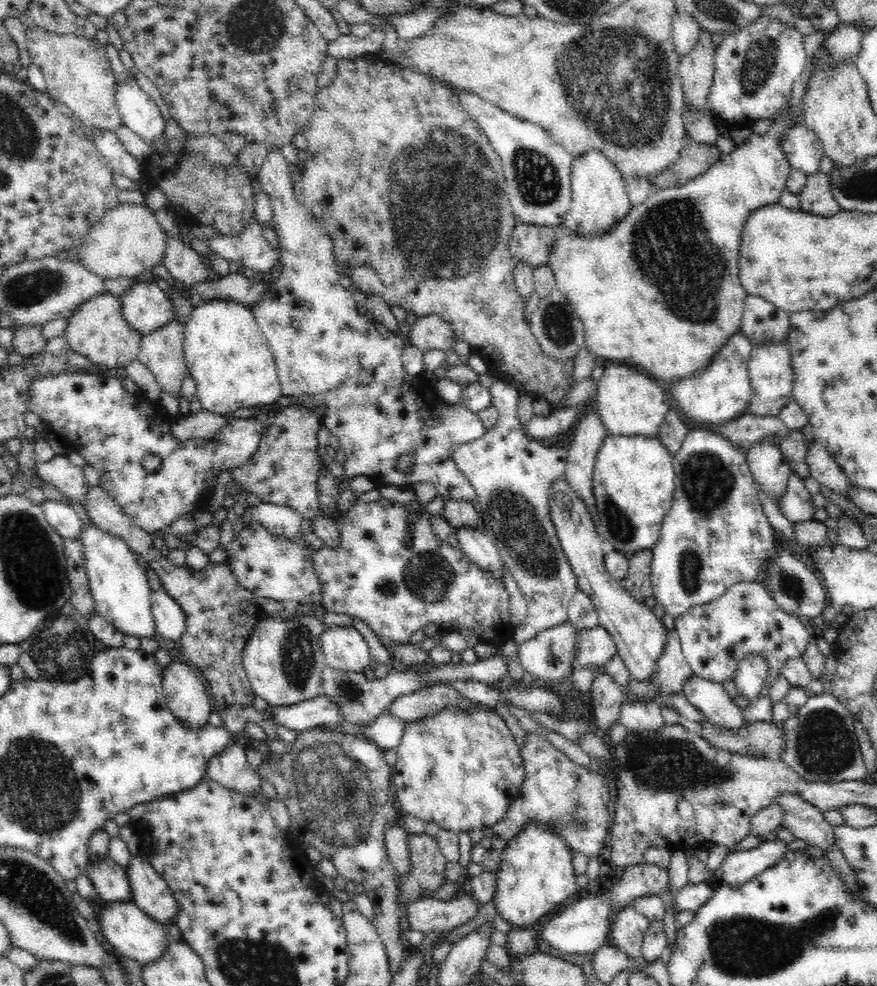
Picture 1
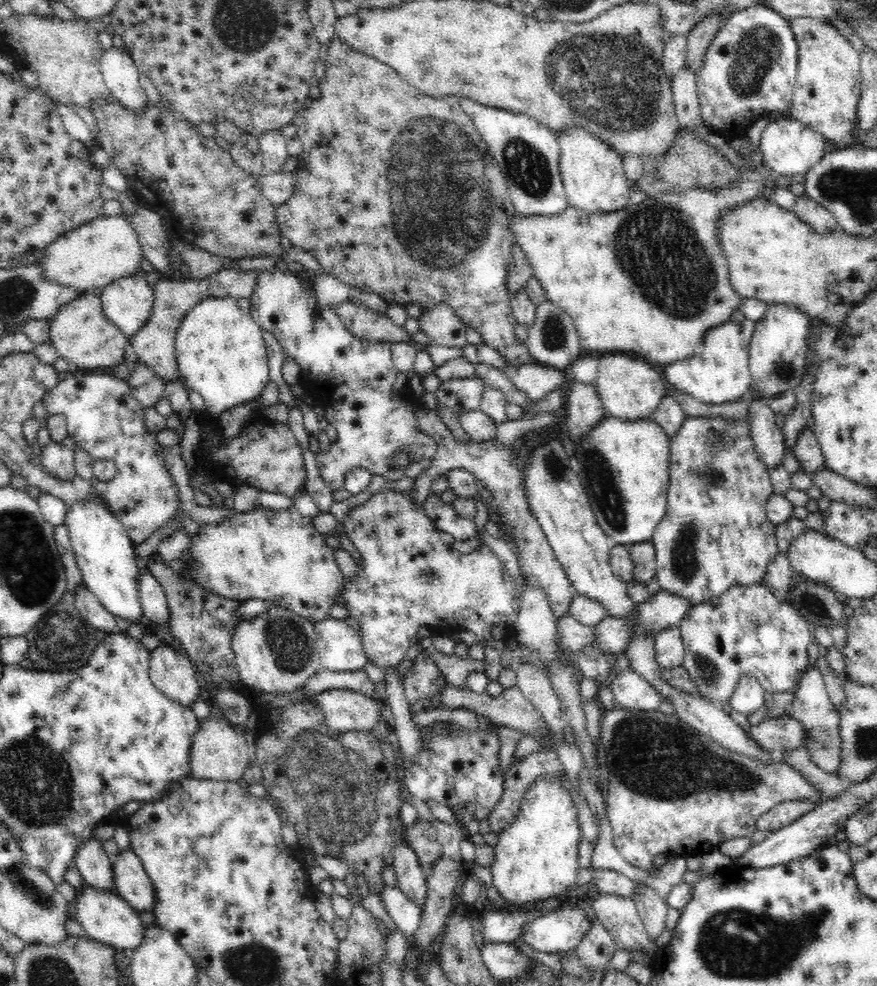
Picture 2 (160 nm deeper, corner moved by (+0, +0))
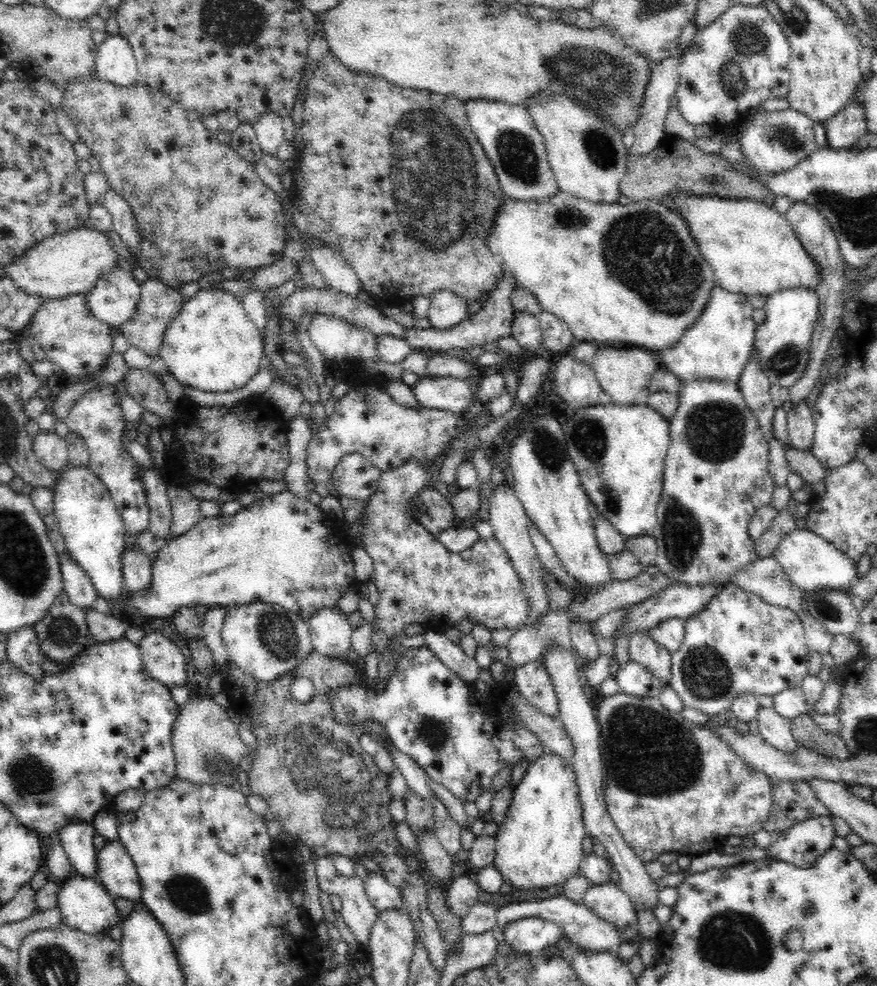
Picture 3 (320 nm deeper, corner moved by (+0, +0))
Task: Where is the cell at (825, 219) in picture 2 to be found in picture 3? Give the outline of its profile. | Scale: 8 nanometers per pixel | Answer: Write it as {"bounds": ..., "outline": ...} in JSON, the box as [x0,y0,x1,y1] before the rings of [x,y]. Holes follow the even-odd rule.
{"bounds":[785,202,844,408],"outline":[[[793,202],[792,206],[785,212],[788,224],[795,230],[798,241],[807,250],[808,256],[817,264],[819,274],[821,274],[819,283],[815,290],[820,297],[820,312],[818,312],[818,322],[814,326],[812,332],[812,340],[810,340],[810,360],[804,374],[789,388],[789,400],[796,408],[800,403],[804,402],[808,394],[814,390],[818,377],[824,374],[824,360],[828,355],[830,342],[834,338],[836,330],[841,326],[842,316],[844,316],[844,267],[843,258],[839,251],[838,239],[831,224],[824,218],[811,204],[805,202]]]}

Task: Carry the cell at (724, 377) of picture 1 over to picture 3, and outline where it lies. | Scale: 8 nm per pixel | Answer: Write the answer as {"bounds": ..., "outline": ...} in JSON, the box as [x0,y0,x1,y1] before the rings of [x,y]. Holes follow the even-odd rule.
{"bounds":[656,284,757,382],"outline":[[[720,284],[714,285],[708,302],[696,322],[686,329],[673,347],[656,352],[660,365],[681,381],[718,379],[737,382],[745,362],[754,349],[757,327],[752,318],[754,309],[748,295],[728,292]]]}

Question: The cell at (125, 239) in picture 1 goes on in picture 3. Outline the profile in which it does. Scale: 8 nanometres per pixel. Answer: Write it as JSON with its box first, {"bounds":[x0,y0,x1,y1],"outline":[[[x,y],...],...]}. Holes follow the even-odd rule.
{"bounds":[2,227,118,299],"outline":[[[87,227],[50,236],[35,244],[11,263],[2,266],[2,276],[7,276],[20,290],[44,299],[63,299],[84,295],[94,288],[103,272],[118,266],[118,253],[110,245],[108,232]]]}

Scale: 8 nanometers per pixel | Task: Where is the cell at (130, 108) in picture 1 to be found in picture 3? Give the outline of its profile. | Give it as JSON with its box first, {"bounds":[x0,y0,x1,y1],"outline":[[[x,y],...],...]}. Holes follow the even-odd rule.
{"bounds":[95,33,142,88],"outline":[[[108,33],[98,45],[95,73],[98,78],[120,88],[130,88],[142,80],[130,43],[116,34]]]}

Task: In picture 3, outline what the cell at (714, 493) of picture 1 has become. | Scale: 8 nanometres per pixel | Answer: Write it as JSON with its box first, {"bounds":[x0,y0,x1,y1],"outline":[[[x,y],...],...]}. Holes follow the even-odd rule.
{"bounds":[650,379,774,588],"outline":[[[692,379],[689,381],[681,381],[681,393],[679,394],[679,403],[672,419],[669,420],[670,429],[670,446],[666,455],[666,464],[663,473],[663,489],[662,496],[658,502],[656,510],[656,526],[651,530],[650,534],[657,540],[657,557],[656,565],[660,571],[668,576],[673,584],[684,584],[686,586],[708,586],[708,584],[716,584],[724,588],[730,583],[730,578],[738,572],[742,572],[746,566],[750,566],[757,558],[755,553],[755,540],[747,535],[747,526],[752,516],[756,514],[758,508],[770,505],[774,487],[774,481],[768,471],[769,466],[769,442],[765,437],[765,433],[758,423],[758,417],[752,409],[748,408],[744,395],[740,391],[737,382],[718,381],[718,379]]]}

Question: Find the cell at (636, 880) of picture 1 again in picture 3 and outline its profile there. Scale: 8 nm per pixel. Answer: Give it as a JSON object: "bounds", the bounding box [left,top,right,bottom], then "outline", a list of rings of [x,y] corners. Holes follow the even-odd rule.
{"bounds":[503,917,565,955],"outline":[[[533,917],[514,920],[503,932],[504,943],[524,955],[543,954],[549,946],[557,945],[565,935],[564,929],[557,923]]]}

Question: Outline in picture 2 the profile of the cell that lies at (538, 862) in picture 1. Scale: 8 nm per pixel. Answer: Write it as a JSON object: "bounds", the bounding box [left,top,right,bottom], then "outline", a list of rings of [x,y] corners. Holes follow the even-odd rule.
{"bounds":[491,775,580,906],"outline":[[[550,775],[534,781],[522,799],[518,814],[499,834],[494,847],[495,861],[491,865],[494,886],[514,906],[566,892],[576,884],[580,834],[578,809],[570,791],[562,787],[562,781]]]}

